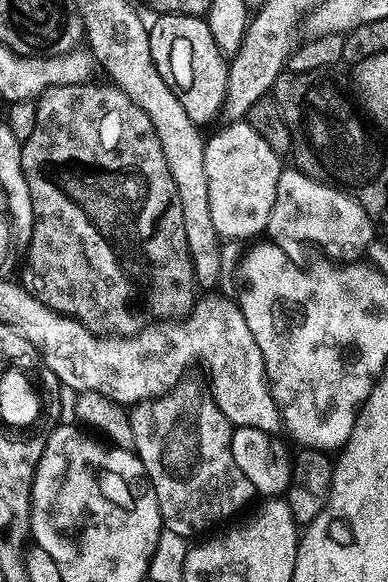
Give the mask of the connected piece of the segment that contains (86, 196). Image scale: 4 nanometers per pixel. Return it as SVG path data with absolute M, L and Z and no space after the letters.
M85 82L64 84L56 88L48 88L36 99L38 103L36 128L32 131L32 136L28 136L28 140L22 144L24 180L28 180L28 192L32 192L34 227L30 245L24 250L26 275L20 278L20 282L26 287L27 292L36 296L36 300L40 300L45 306L60 314L65 314L67 318L74 318L84 323L99 336L129 336L143 330L152 322L174 320L189 314L196 301L193 260L190 258L184 232L183 213L180 210L176 183L172 180L172 173L168 172L167 161L164 160L163 149L160 148L159 137L156 136L152 122L117 86L94 85Z

